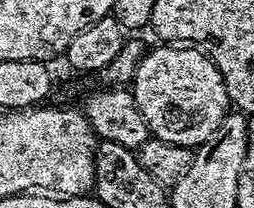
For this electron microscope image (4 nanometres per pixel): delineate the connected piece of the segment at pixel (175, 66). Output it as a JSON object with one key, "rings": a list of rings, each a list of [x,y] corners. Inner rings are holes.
{"rings":[[[158,44],[155,50],[154,47],[147,49],[134,73],[132,89],[134,103],[140,108],[151,135],[160,140],[168,140],[168,144],[180,144],[191,148],[202,146],[204,140],[208,140],[212,132],[220,128],[220,120],[224,120],[232,106],[216,64],[212,64],[212,60],[201,50],[187,48],[182,44]]]}

